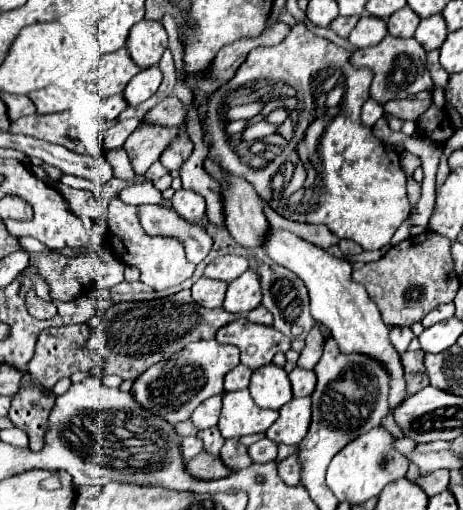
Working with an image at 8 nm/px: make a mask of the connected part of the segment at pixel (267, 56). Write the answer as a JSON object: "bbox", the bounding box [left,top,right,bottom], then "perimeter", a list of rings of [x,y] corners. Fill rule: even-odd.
{"bbox":[203,24,411,250],"perimeter":[[[297,24],[291,28],[287,40],[283,40],[277,46],[267,48],[255,48],[247,60],[241,64],[237,74],[225,82],[215,94],[207,98],[203,104],[203,128],[205,128],[205,144],[209,150],[209,158],[217,160],[223,168],[237,176],[245,176],[257,190],[257,194],[263,198],[263,202],[269,204],[279,216],[283,218],[303,218],[303,222],[313,224],[327,224],[327,228],[337,238],[349,238],[363,246],[363,250],[379,250],[385,244],[391,242],[395,230],[401,226],[401,222],[411,212],[411,204],[407,200],[407,176],[399,168],[399,154],[395,150],[387,150],[379,138],[375,138],[371,128],[365,128],[361,124],[361,106],[369,98],[369,86],[373,80],[373,72],[369,68],[355,68],[351,62],[351,52],[315,36],[305,24]],[[257,80],[271,80],[271,82],[283,82],[297,90],[297,100],[301,102],[301,116],[299,124],[293,132],[293,138],[289,144],[263,168],[251,168],[239,160],[239,156],[233,152],[229,138],[225,134],[223,124],[215,124],[215,120],[223,120],[223,104],[225,96],[229,96],[233,90],[245,86],[247,82]]]}

